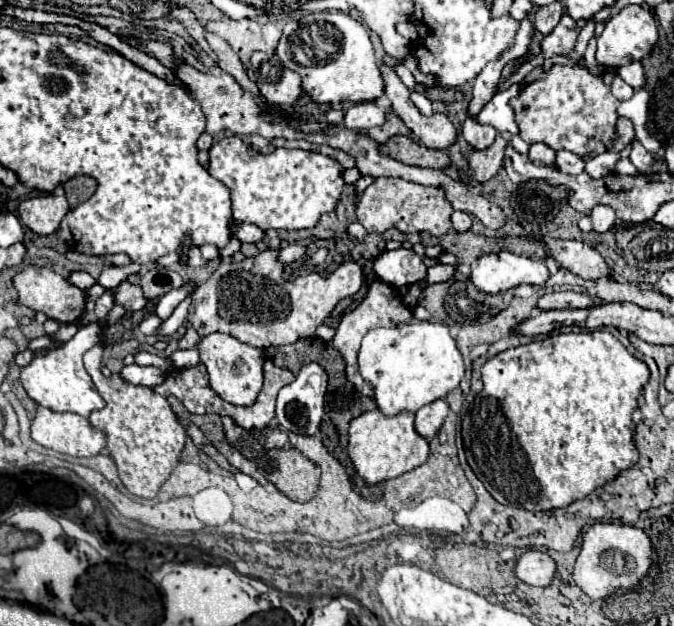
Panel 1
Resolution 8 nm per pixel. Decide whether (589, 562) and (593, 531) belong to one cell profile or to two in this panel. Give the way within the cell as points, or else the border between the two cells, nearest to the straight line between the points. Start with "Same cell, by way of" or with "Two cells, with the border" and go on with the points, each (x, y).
Same cell, by way of (590, 547)

